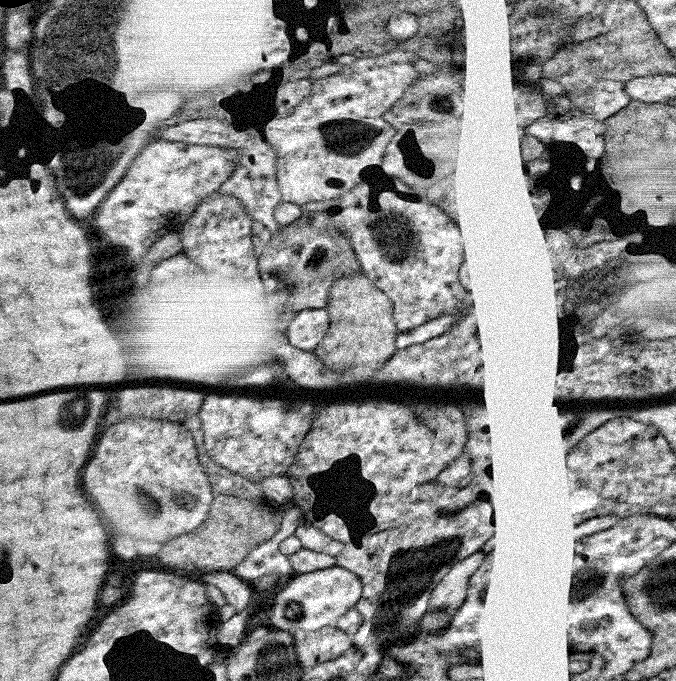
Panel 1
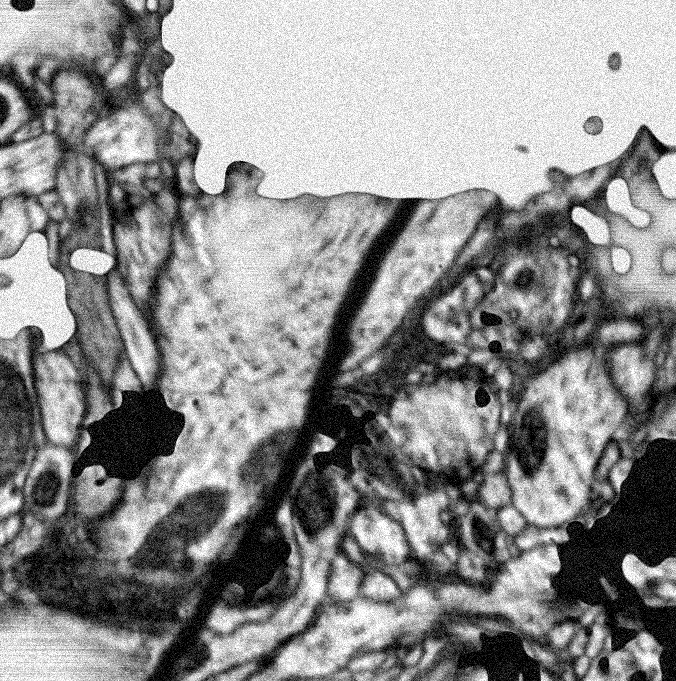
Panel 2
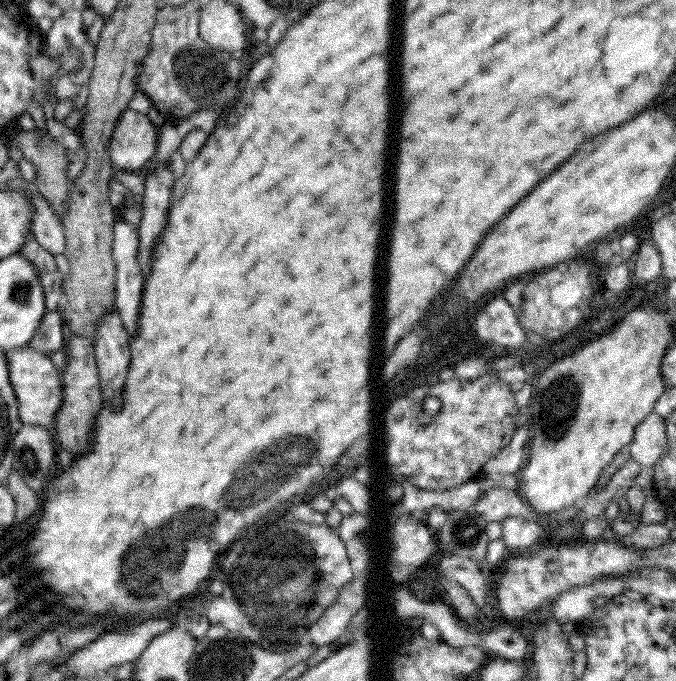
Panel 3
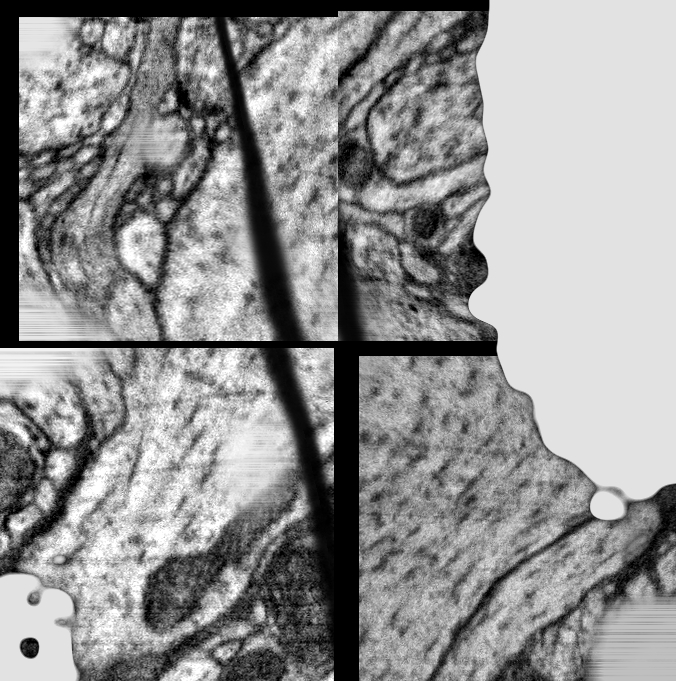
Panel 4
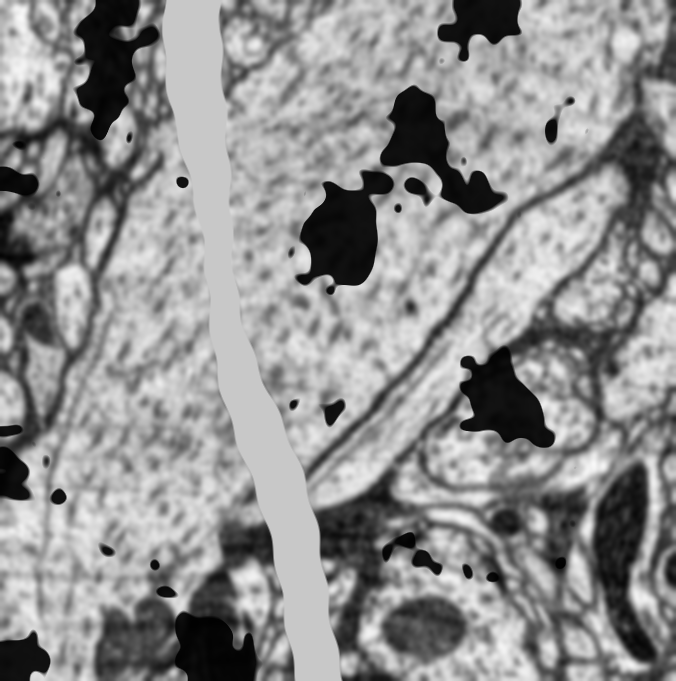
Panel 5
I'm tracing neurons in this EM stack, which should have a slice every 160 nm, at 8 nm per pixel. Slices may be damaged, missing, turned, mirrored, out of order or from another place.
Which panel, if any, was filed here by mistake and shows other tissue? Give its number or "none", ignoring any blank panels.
1

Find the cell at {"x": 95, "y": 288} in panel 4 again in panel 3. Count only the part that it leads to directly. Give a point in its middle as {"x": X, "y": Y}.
{"x": 125, "y": 42}

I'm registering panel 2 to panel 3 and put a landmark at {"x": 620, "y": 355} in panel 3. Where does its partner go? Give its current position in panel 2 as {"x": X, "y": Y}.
{"x": 598, "y": 360}

